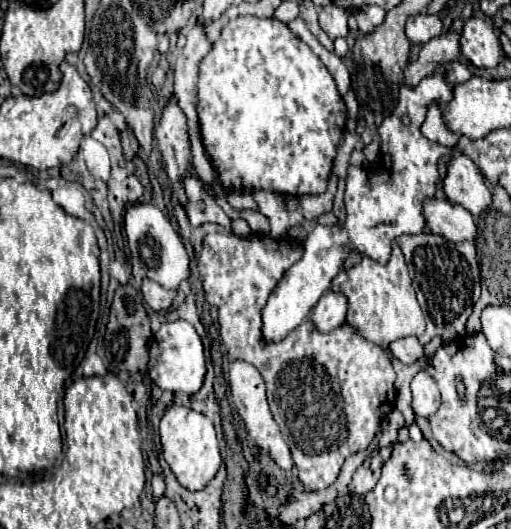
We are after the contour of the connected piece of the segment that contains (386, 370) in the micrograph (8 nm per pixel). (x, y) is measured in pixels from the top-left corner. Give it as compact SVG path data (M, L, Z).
M206 234L202 240L202 250L198 256L198 272L206 292L206 302L218 308L220 336L228 348L230 358L240 358L250 362L260 370L268 390L268 404L274 420L278 422L282 436L292 452L294 466L298 470L300 482L306 490L328 488L344 460L350 454L366 450L376 436L380 420L390 414L392 402L396 398L394 380L396 372L390 364L388 354L374 342L362 338L348 324L338 326L328 334L314 330L312 322L302 322L294 332L288 334L280 344L266 344L262 340L262 308L276 286L276 280L302 256L302 246L292 246L286 240L272 240L270 236L236 236L236 234Z

